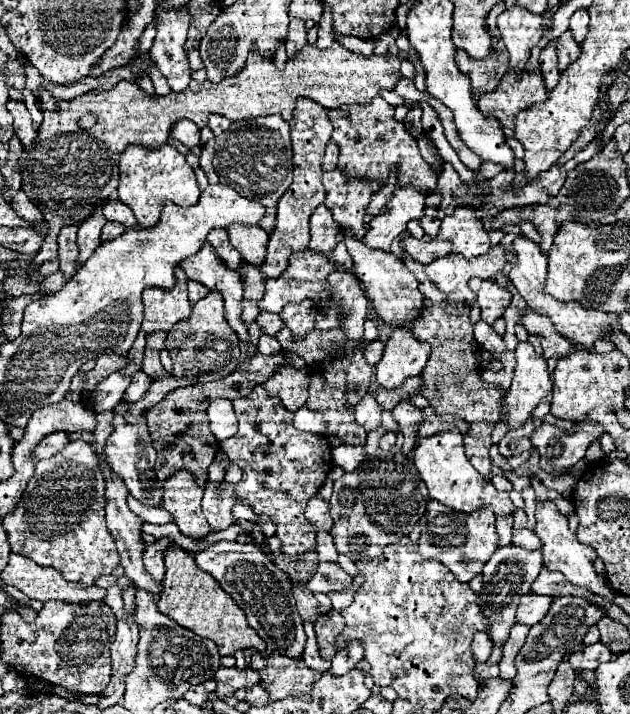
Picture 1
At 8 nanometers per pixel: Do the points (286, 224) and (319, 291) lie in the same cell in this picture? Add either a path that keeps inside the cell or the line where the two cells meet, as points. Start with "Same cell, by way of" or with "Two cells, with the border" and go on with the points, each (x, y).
Two cells, with the border (265, 280), (281, 277), (289, 265), (290, 257), (298, 251), (308, 249)

